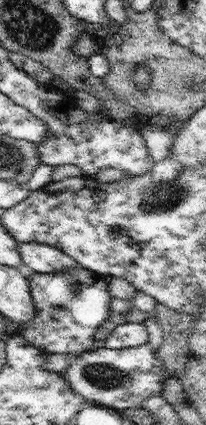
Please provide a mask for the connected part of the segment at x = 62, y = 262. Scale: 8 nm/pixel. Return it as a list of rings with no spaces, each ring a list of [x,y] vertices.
[[[36,242],[19,243],[20,259],[28,271],[36,274],[56,273],[68,268],[81,268],[72,257],[64,255],[60,249]]]

